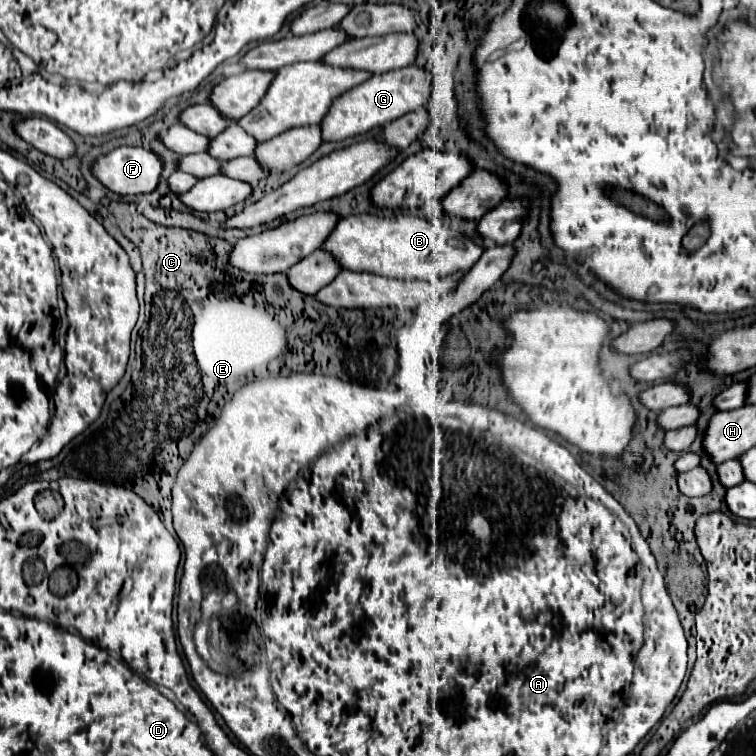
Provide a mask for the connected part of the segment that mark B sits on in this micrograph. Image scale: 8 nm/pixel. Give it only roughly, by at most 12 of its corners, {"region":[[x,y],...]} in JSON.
{"region":[[351,215],[321,245],[343,269],[431,279],[483,247],[419,215]]}

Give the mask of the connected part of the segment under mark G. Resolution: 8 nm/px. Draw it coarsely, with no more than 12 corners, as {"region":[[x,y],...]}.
{"region":[[409,65],[349,89],[323,141],[383,127],[429,103],[433,73]]}

